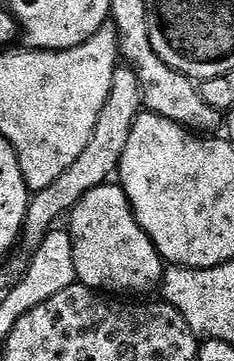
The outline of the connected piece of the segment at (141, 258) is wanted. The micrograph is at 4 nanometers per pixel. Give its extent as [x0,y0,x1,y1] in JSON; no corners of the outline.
[70,182,165,298]

